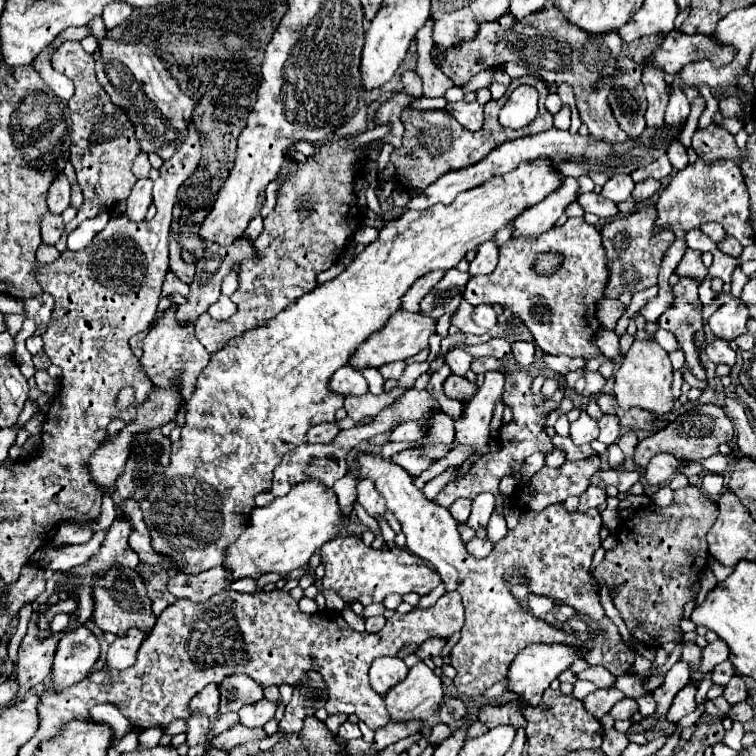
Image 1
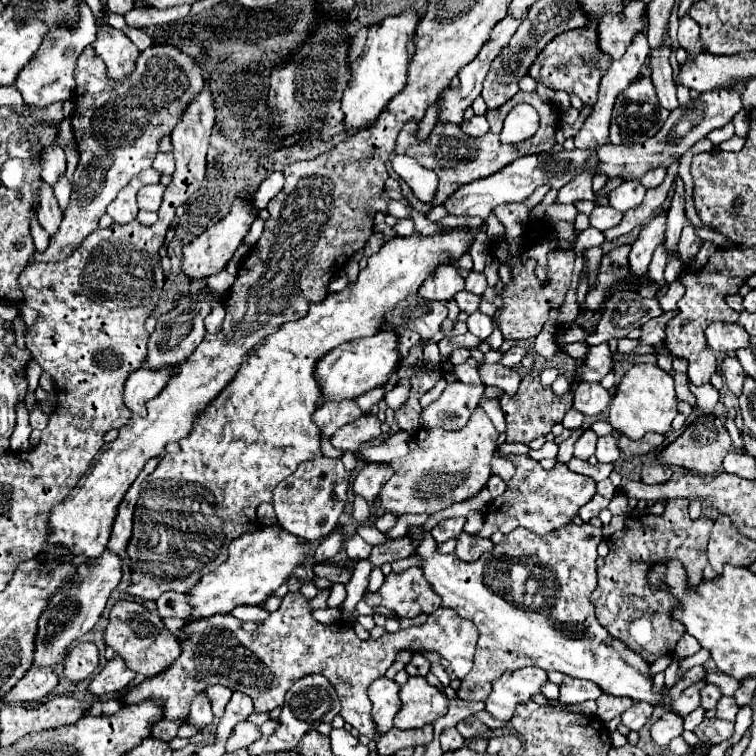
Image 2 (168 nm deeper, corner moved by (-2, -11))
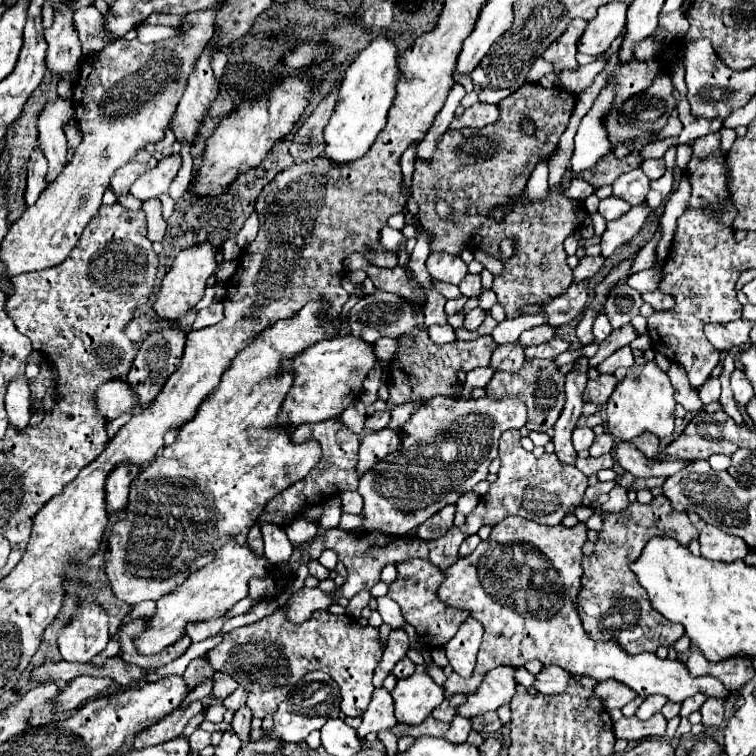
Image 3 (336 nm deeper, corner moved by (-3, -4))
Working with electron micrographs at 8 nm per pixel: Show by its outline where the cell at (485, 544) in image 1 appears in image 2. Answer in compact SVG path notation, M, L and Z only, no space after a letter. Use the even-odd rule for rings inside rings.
M460 533L458 535L458 547L456 547L456 555L462 561L476 561L480 559L486 551L490 551L490 547L494 547L492 539L488 537L472 537L468 533Z

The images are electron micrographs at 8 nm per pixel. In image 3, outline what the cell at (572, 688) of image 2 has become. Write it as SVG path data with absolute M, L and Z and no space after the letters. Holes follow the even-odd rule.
M543 666L543 670L535 676L533 688L539 694L561 694L567 688L567 680L571 674L559 666Z

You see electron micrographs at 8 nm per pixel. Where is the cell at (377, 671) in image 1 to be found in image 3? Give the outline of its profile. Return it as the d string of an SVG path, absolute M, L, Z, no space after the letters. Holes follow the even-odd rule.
M377 688L373 692L373 700L369 702L369 708L361 716L361 726L357 728L359 740L365 740L369 732L381 732L389 730L397 724L393 716L393 698L385 688Z

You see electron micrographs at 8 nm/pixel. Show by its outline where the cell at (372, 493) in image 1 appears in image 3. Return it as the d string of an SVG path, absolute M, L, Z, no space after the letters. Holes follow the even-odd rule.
M379 430L379 432L371 432L365 434L359 446L359 476L363 476L367 470L371 470L371 466L379 460L383 460L383 456L395 452L399 448L401 442L401 434L395 430Z

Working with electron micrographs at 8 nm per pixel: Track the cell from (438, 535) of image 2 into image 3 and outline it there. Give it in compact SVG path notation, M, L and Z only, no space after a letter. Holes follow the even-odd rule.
M455 506L441 508L435 516L431 516L431 520L423 522L417 528L417 536L421 540L433 540L433 538L443 536L453 526L453 514L455 514Z

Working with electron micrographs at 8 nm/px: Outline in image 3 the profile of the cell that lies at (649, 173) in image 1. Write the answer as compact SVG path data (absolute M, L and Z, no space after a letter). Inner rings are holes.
M653 158L643 160L641 170L649 176L649 180L657 180L657 178L661 178L665 174L665 160L663 158L659 158L659 160L653 160Z

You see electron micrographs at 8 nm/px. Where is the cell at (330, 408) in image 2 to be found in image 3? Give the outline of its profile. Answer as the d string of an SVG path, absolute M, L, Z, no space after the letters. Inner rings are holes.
M327 420L321 424L303 424L299 428L293 430L291 434L291 442L293 444L301 444L305 440L317 440L321 446L321 460L317 462L317 466L309 472L307 478L291 484L285 492L281 492L279 496L275 496L263 510L263 514L259 516L257 524L251 528L249 536L247 536L247 546L257 554L263 556L263 538L261 538L261 524L277 524L277 526L287 526L293 520L297 520L299 516L303 516L303 512L307 512L307 508L317 506L319 502L325 502L331 496L337 496L343 490L357 490L357 482L359 482L359 474L357 474L357 450L359 450L359 442L341 442L339 434L347 432L347 428L339 422L339 420Z

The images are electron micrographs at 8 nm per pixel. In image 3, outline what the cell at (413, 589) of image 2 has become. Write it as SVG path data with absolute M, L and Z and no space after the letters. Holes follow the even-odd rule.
M423 558L399 562L397 578L395 582L389 584L387 596L399 604L403 618L415 628L421 646L427 646L427 648L441 648L443 644L447 644L447 640L451 640L459 630L459 624L471 616L467 610L451 608L439 600L437 590L441 584L443 584L443 572L435 564Z

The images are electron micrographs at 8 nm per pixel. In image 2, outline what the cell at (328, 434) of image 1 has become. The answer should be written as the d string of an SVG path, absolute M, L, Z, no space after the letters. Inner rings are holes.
M368 415L368 417L360 417L354 423L346 423L346 427L342 427L342 431L338 431L338 435L334 435L332 445L342 449L352 449L358 451L366 441L376 439L380 435L380 419L376 415Z

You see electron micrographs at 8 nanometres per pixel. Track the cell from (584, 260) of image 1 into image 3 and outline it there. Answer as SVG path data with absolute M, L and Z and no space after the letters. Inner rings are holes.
M431 280L431 284L433 284L433 290L437 290L437 292L439 292L441 296L445 296L447 300L461 296L461 292L459 292L459 288L457 288L455 284L443 284L443 282L439 282L439 280Z

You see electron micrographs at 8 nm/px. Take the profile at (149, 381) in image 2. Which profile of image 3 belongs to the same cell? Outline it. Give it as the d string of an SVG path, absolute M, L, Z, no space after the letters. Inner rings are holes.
M109 380L95 390L95 408L105 420L119 418L137 406L137 396L131 390L125 380Z

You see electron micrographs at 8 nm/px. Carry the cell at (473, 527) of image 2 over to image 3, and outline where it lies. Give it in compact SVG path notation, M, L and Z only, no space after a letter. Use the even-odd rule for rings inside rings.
M467 492L467 494L463 494L463 496L457 500L455 508L457 508L459 512L463 512L463 514L469 514L469 512L477 506L477 502L479 502L479 498L477 498L473 492Z

